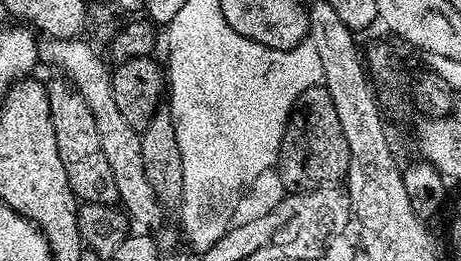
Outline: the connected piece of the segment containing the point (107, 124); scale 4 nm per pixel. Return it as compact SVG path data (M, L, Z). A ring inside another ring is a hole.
M44 37L38 43L38 55L52 67L57 67L57 72L62 73L63 78L76 84L76 88L84 94L91 112L98 121L98 135L102 137L102 149L106 152L106 158L110 161L110 170L114 173L114 182L118 184L119 206L133 220L140 223L152 223L160 215L162 204L156 198L156 191L150 185L146 177L146 165L142 163L142 141L140 132L135 131L126 117L122 115L122 109L115 101L115 86L112 83L112 71L106 62L105 56L99 55L84 37L74 39L55 39Z

